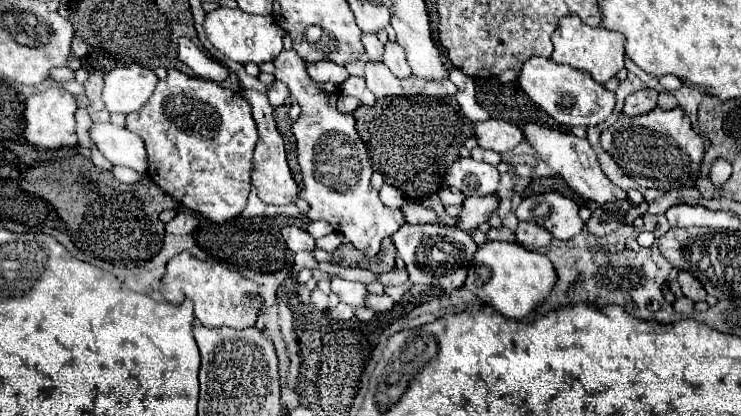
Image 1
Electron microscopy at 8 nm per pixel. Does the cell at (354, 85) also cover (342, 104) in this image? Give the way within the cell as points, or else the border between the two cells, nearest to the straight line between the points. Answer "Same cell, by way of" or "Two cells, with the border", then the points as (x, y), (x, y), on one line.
Two cells, with the border (340, 92), (358, 98), (361, 104)

